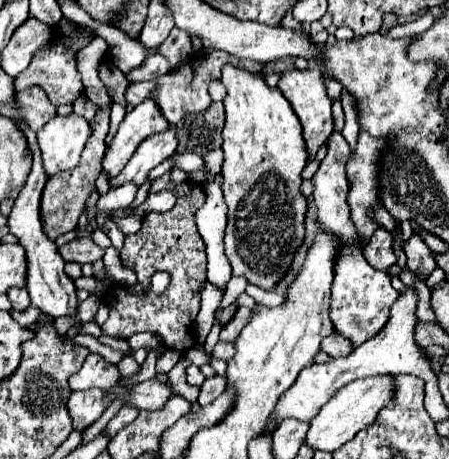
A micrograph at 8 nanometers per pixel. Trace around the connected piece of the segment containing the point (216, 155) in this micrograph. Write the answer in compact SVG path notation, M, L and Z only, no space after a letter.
M216 149L210 155L205 155L204 161L206 163L206 171L210 171L210 173L221 171L222 149Z

